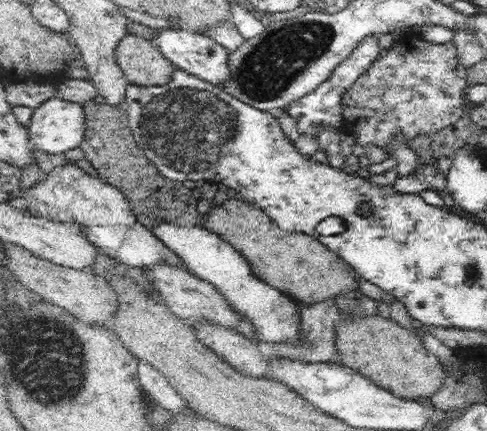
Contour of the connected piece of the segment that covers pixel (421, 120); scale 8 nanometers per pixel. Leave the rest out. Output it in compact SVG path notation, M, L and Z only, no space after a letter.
M411 33L403 35L402 39L398 42L395 49L390 48L388 54L385 57L378 57L377 60L370 66L370 69L360 78L357 79L357 82L352 85L344 94L341 104L342 114L344 120L354 124L354 130L357 141L362 145L376 144L378 147L386 150L386 153L390 152L388 145L392 140L392 137L395 133L402 133L409 140L409 145L415 137L418 137L419 134L426 133L431 138L434 137L434 134L439 130L442 130L444 127L452 126L458 118L460 118L460 92L464 88L465 79L467 78L467 70L461 68L457 60L457 47L453 43L448 44L431 44L426 40L423 40L419 37L414 37Z

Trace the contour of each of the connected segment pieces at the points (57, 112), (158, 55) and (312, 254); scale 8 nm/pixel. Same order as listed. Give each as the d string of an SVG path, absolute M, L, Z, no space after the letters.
M52 97L39 104L27 126L27 136L33 149L51 155L63 154L82 143L85 114L81 103Z
M130 32L120 40L114 49L115 64L120 68L123 77L132 85L152 86L163 85L171 80L174 65L162 54L160 46Z
M228 196L222 204L214 203L213 199L209 201L208 211L199 214L198 224L229 242L246 257L256 275L301 304L324 300L326 296L335 297L357 288L354 269L320 238L302 231L284 232L268 213L239 196Z

